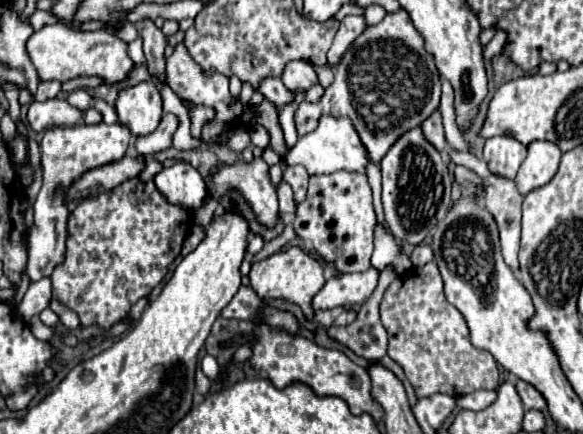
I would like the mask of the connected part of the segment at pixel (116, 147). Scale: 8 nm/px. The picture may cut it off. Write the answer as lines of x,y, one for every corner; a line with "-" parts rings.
120,123
54,127
44,133
44,139
40,143
44,185
36,197
34,227
28,233
26,273
30,281
48,277
54,271
54,267
62,263
62,255
66,249
66,219
68,219
68,207
66,207
66,199
62,199
62,191
66,191
66,187
70,187
70,183
78,179
82,171
122,159
128,149
128,143
130,143
130,131

